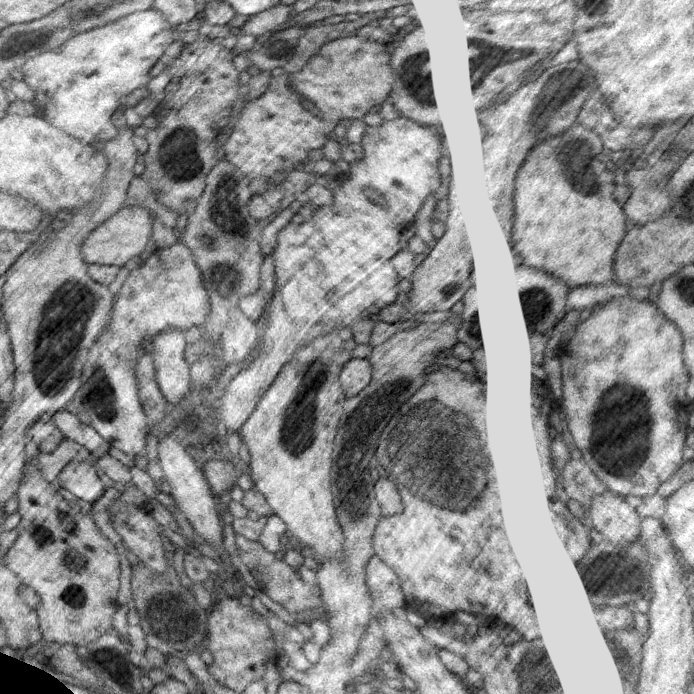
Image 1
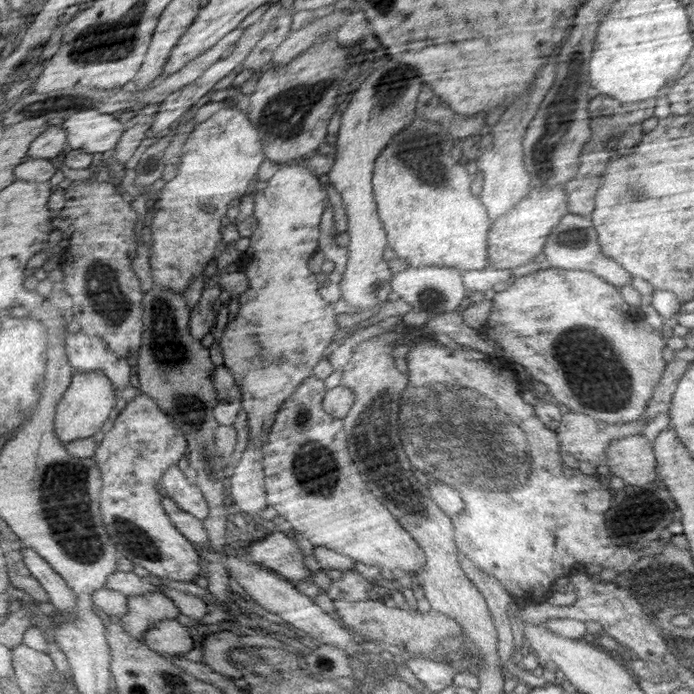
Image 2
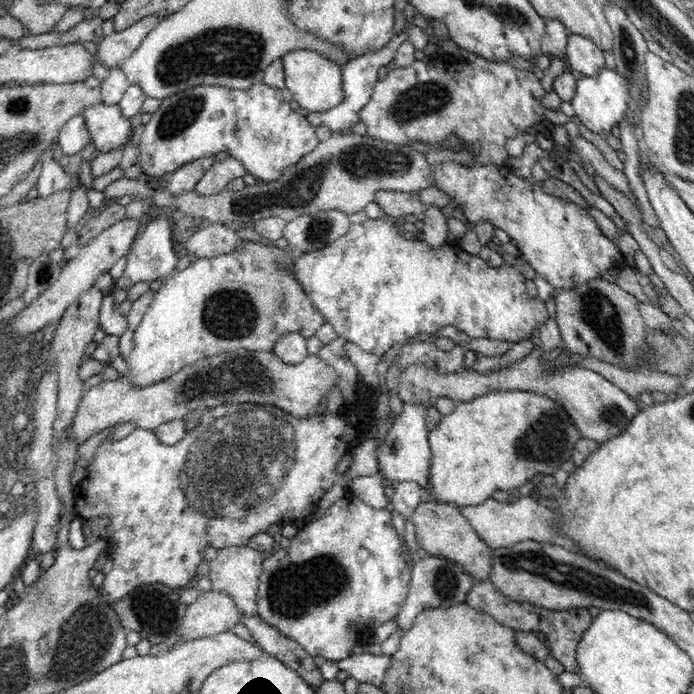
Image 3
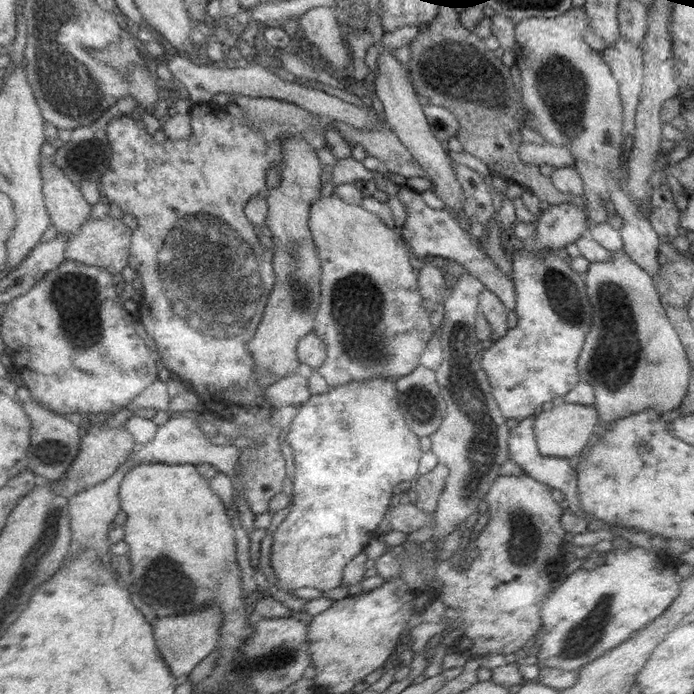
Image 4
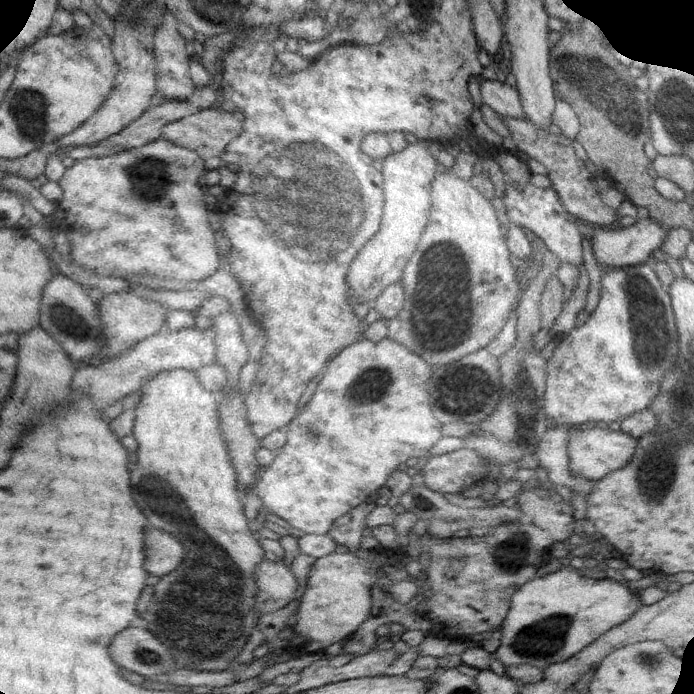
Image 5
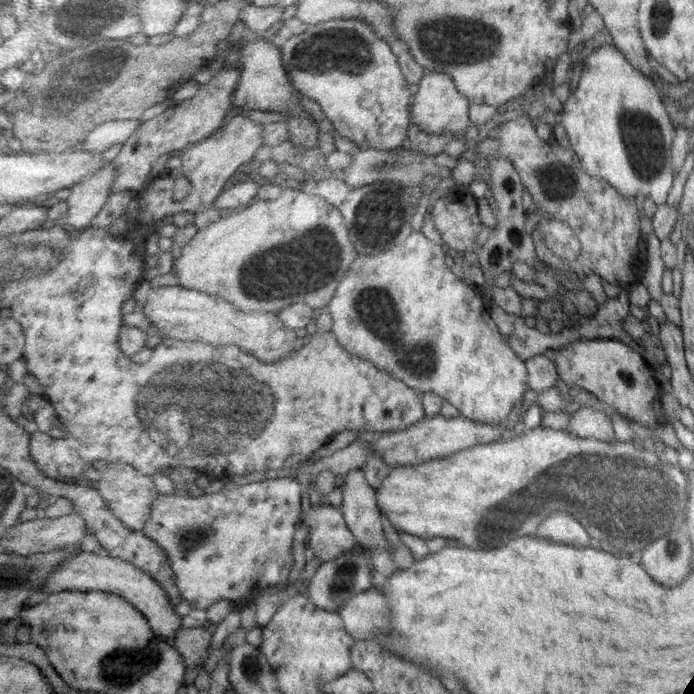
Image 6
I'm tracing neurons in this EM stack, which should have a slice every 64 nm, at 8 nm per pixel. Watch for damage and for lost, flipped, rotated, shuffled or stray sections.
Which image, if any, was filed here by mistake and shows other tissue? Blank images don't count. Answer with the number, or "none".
none

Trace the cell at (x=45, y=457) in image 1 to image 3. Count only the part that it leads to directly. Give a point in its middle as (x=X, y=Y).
(x=109, y=130)

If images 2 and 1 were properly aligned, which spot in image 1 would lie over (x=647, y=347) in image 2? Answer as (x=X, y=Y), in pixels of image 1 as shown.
(x=674, y=441)

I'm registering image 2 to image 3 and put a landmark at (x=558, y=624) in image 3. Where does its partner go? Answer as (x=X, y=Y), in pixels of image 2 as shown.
(x=608, y=124)

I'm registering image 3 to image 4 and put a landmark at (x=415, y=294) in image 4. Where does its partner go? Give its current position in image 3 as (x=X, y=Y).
(x=213, y=259)

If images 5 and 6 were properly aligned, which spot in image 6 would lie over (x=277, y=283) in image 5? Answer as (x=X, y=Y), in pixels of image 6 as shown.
(x=297, y=429)

